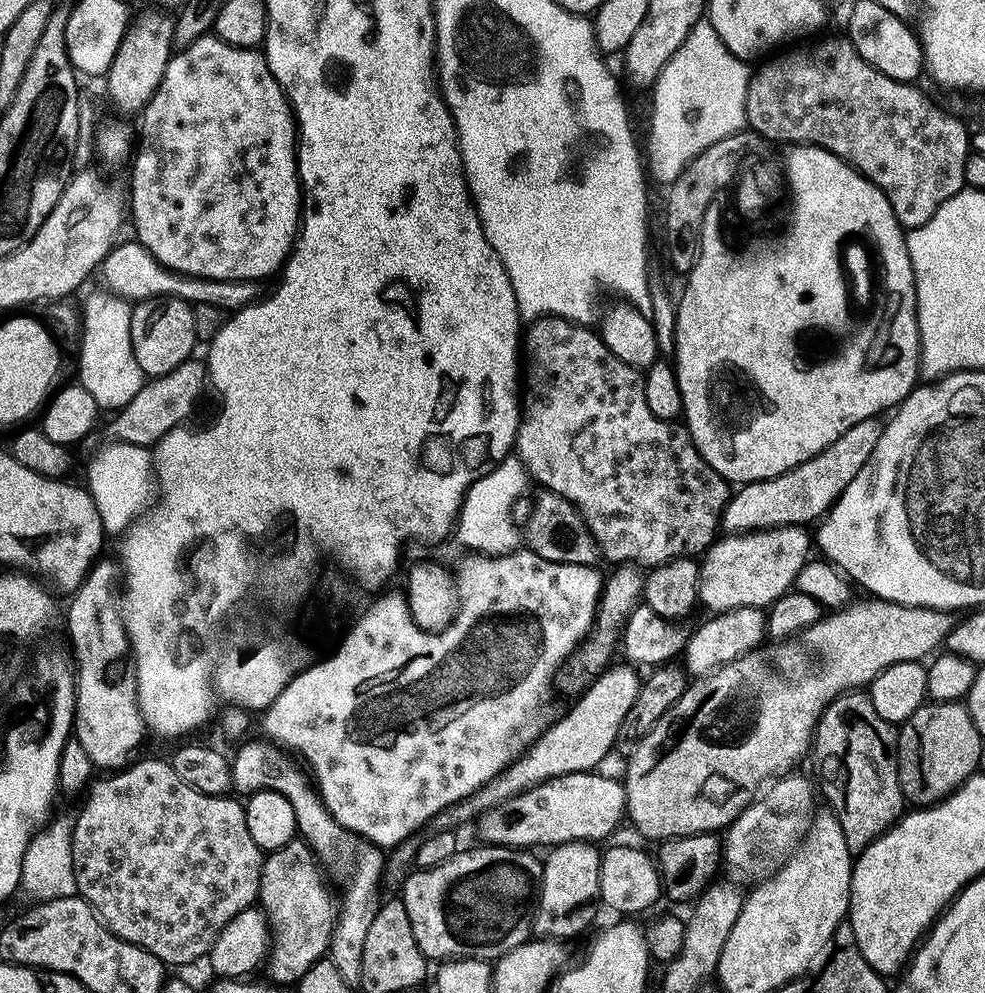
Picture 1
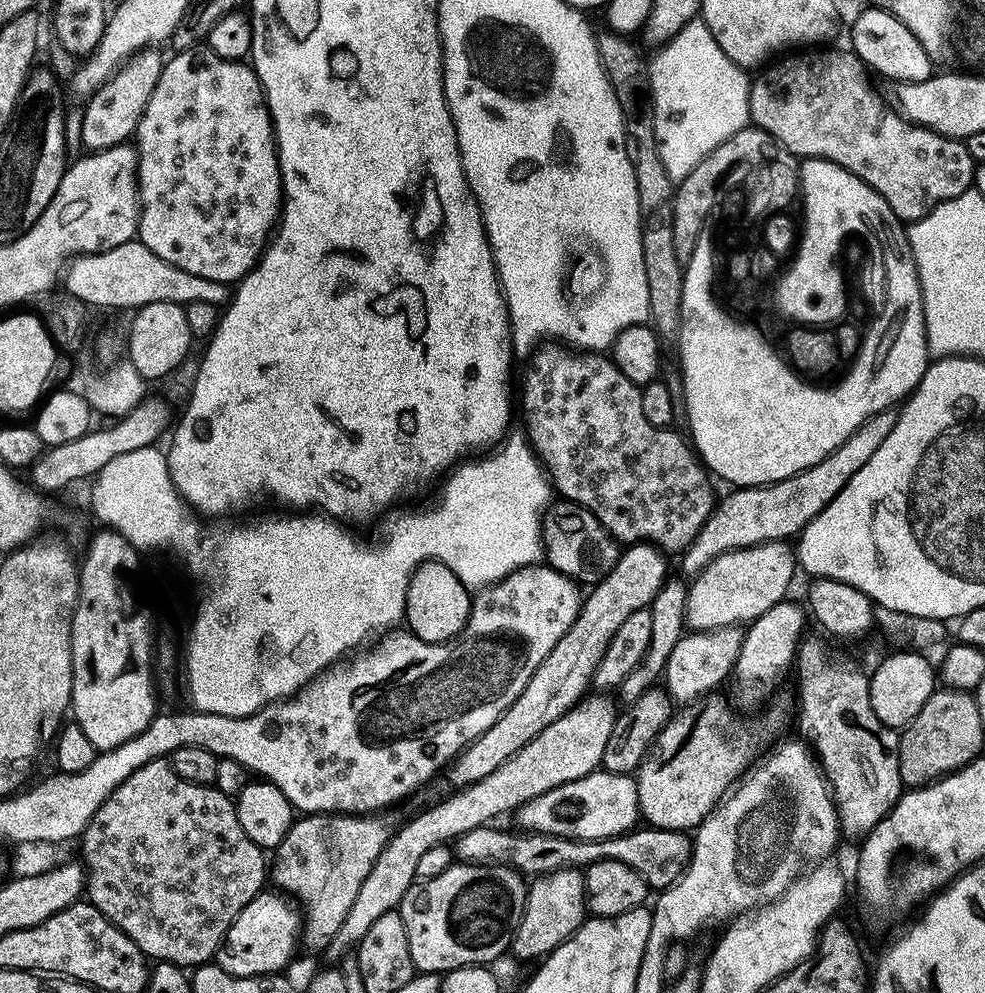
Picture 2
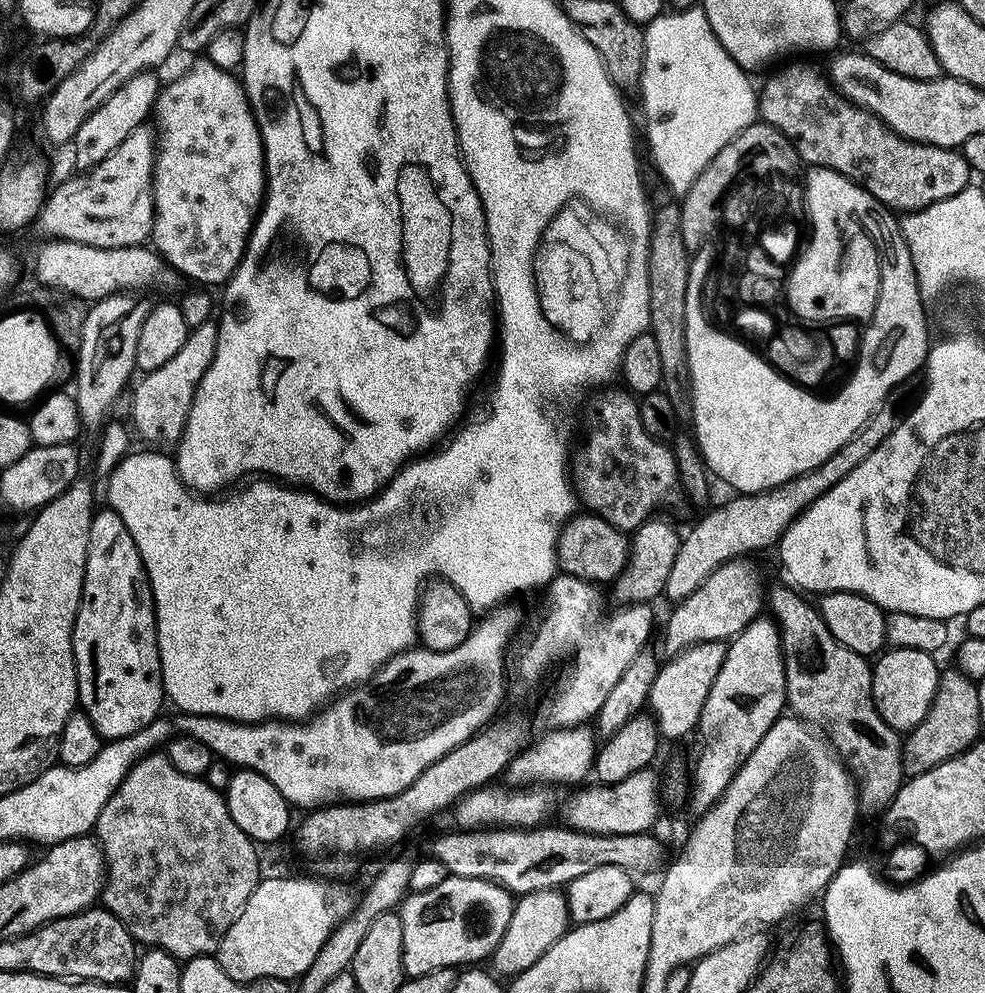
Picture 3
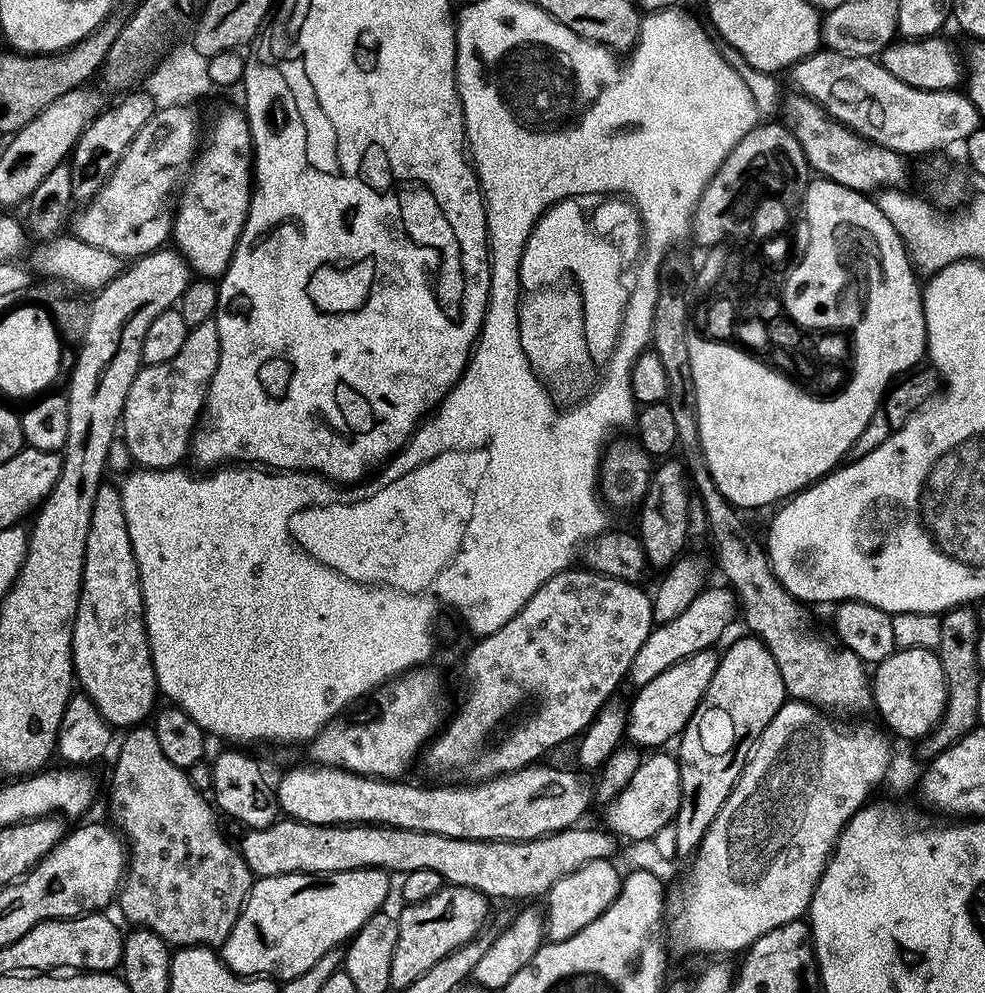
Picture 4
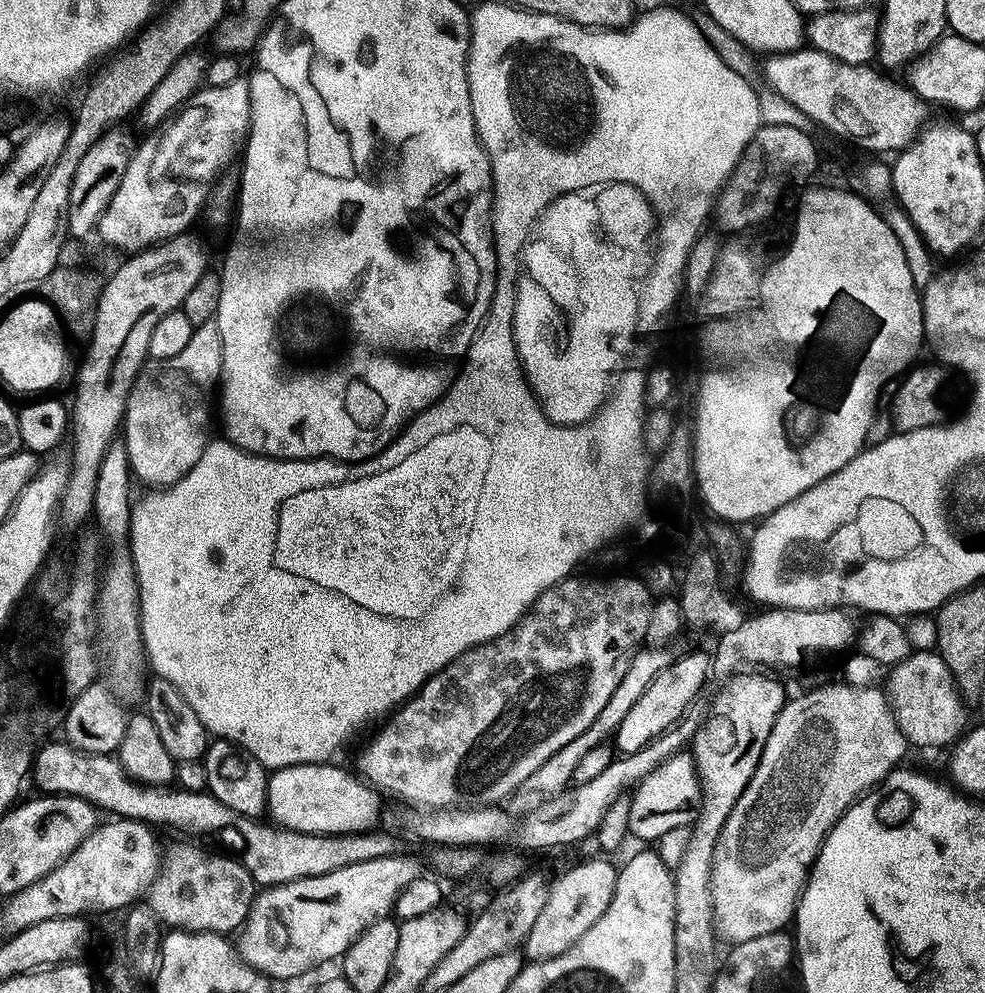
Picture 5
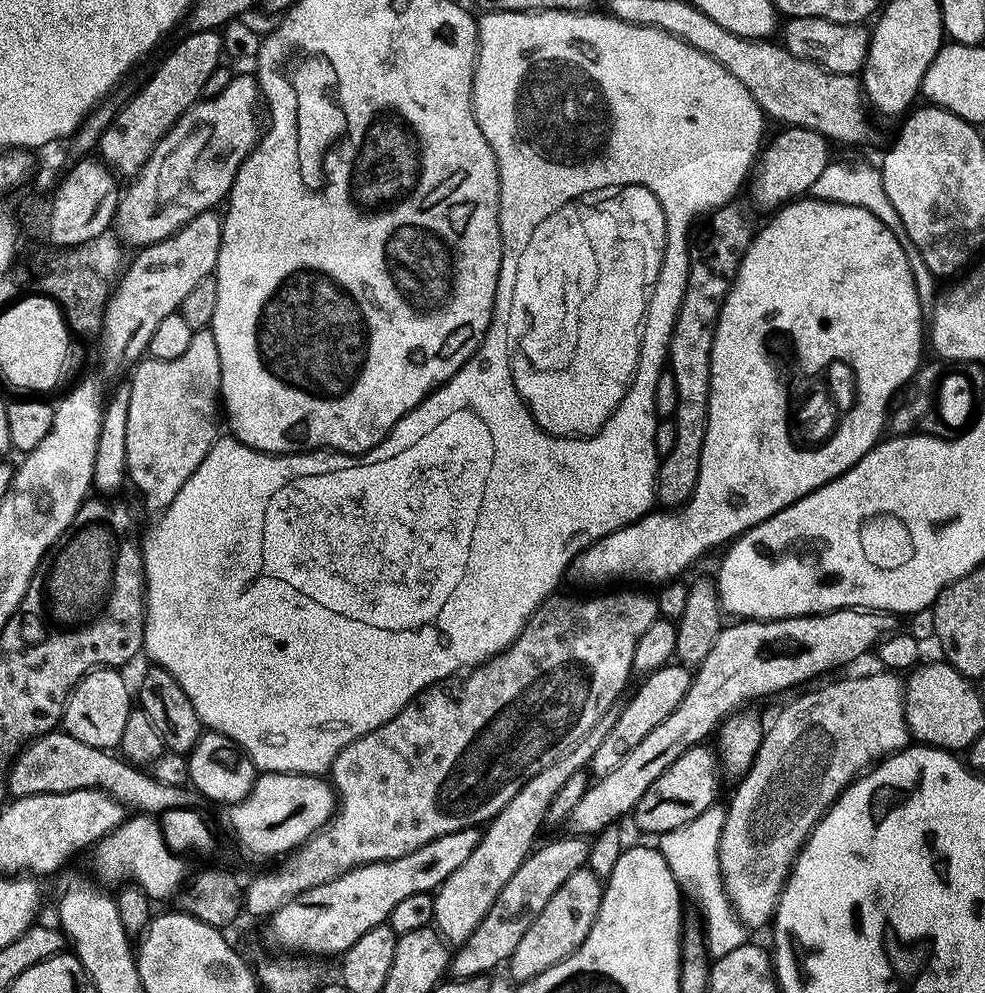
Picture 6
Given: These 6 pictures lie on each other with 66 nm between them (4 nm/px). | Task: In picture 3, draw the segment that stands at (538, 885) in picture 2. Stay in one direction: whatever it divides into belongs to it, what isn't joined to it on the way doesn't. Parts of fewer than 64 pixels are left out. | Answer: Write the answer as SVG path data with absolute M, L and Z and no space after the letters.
M547 888L523 893L512 905L510 926L506 926L502 942L498 942L498 946L492 952L491 967L501 977L519 976L521 972L534 966L534 962L538 962L538 958L542 958L542 954L546 954L546 950L550 950L550 946L554 946L554 942L558 942L558 938L562 938L569 927L568 898L563 891Z

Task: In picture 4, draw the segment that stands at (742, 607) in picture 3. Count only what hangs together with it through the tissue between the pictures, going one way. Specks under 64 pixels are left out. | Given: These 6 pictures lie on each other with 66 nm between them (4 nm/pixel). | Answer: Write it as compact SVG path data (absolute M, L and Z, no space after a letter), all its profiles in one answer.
M705 587L694 598L694 602L690 602L690 606L686 606L686 610L682 610L682 614L678 614L678 618L665 624L656 624L653 627L646 642L642 642L642 650L638 650L638 654L634 654L634 662L628 669L627 679L633 680L633 685L639 686L650 682L654 678L658 678L658 674L662 674L662 670L670 670L670 666L699 652L707 652L716 646L712 644L719 642L720 635L727 630L728 623L732 620L732 615L736 616L738 612L738 601L732 588L721 587Z

